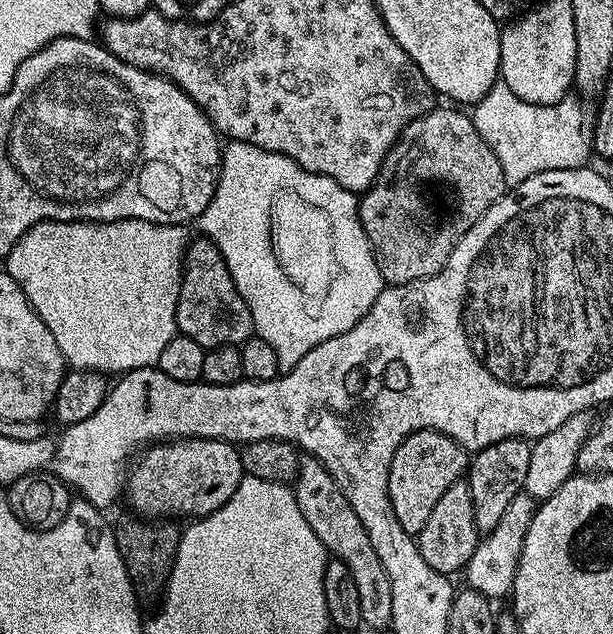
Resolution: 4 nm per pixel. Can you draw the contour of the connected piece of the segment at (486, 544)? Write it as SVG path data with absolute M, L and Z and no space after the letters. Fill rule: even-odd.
M519 494L507 505L499 525L491 529L478 542L475 553L469 558L469 566L464 568L463 575L469 578L468 586L490 601L497 601L500 595L508 596L513 590L515 573L519 565L519 557L523 549L523 541L527 537L527 529L533 520L535 501L527 494Z

